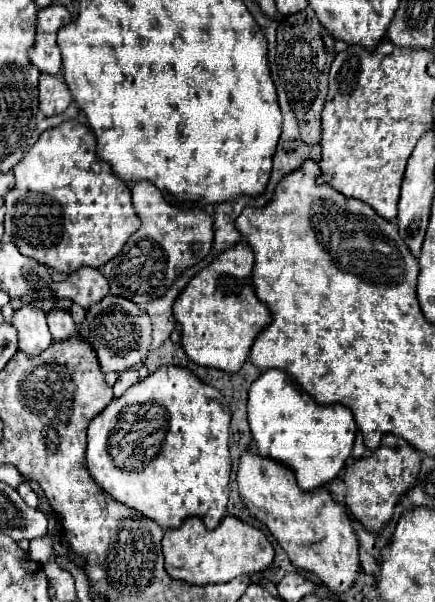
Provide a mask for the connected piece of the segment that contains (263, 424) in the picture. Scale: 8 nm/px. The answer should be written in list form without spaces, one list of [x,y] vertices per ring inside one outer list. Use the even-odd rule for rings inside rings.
[[[265,370],[249,388],[249,426],[261,456],[289,466],[303,490],[315,490],[333,480],[351,456],[357,424],[343,404],[317,404],[283,370]]]

